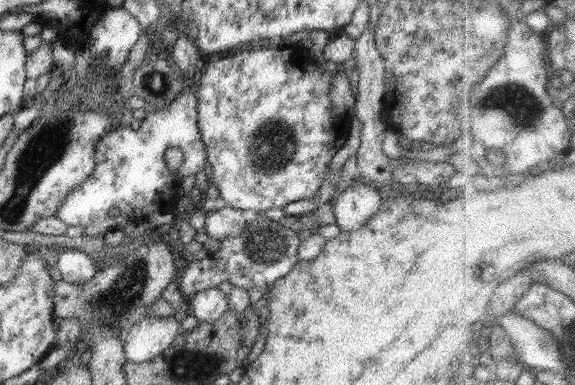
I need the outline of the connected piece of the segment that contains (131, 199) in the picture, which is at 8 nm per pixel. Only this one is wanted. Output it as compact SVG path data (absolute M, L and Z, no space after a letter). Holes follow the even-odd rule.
M183 90L162 109L148 109L138 131L130 126L119 126L114 132L104 135L94 147L94 173L82 181L82 185L74 187L55 216L68 227L82 225L83 235L97 237L118 228L121 220L109 216L110 209L120 209L122 218L134 224L154 211L173 212L174 205L163 205L162 201L178 200L183 179L208 168L205 145L197 123L197 105L197 95ZM172 147L184 153L184 161L178 169L170 171L162 156L166 149Z

